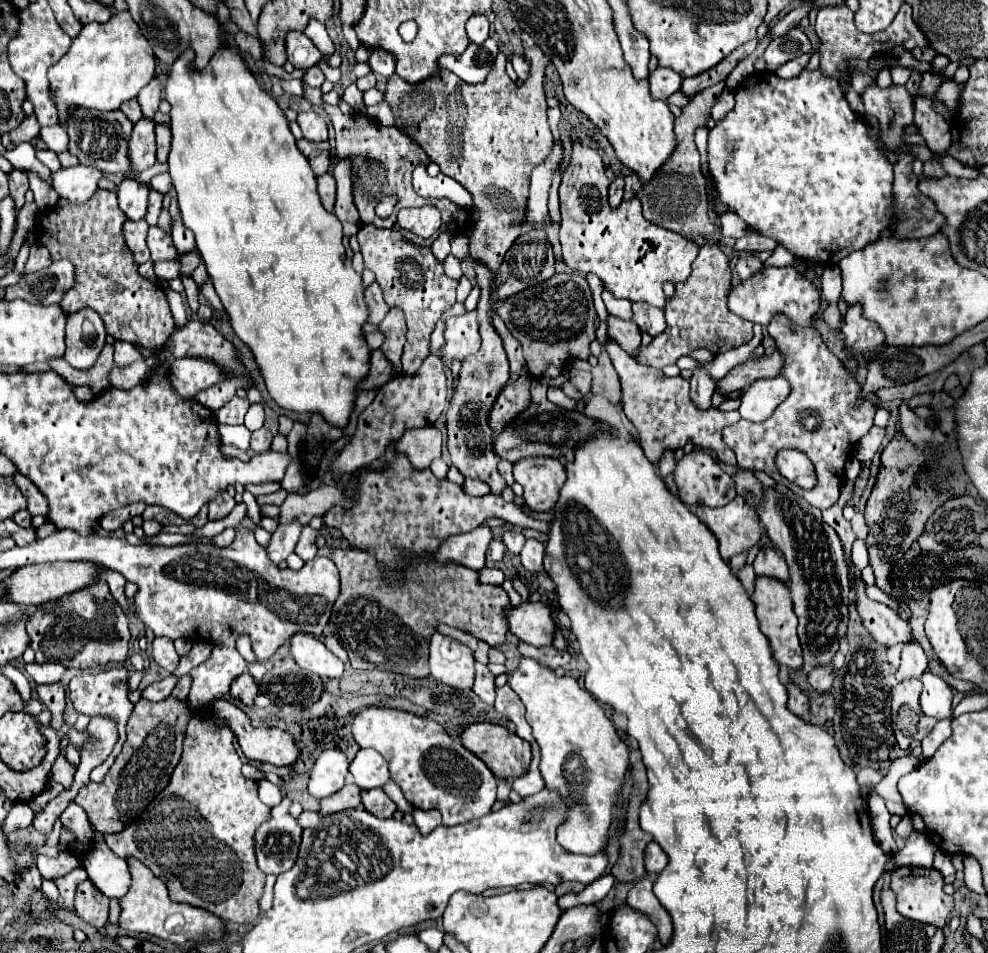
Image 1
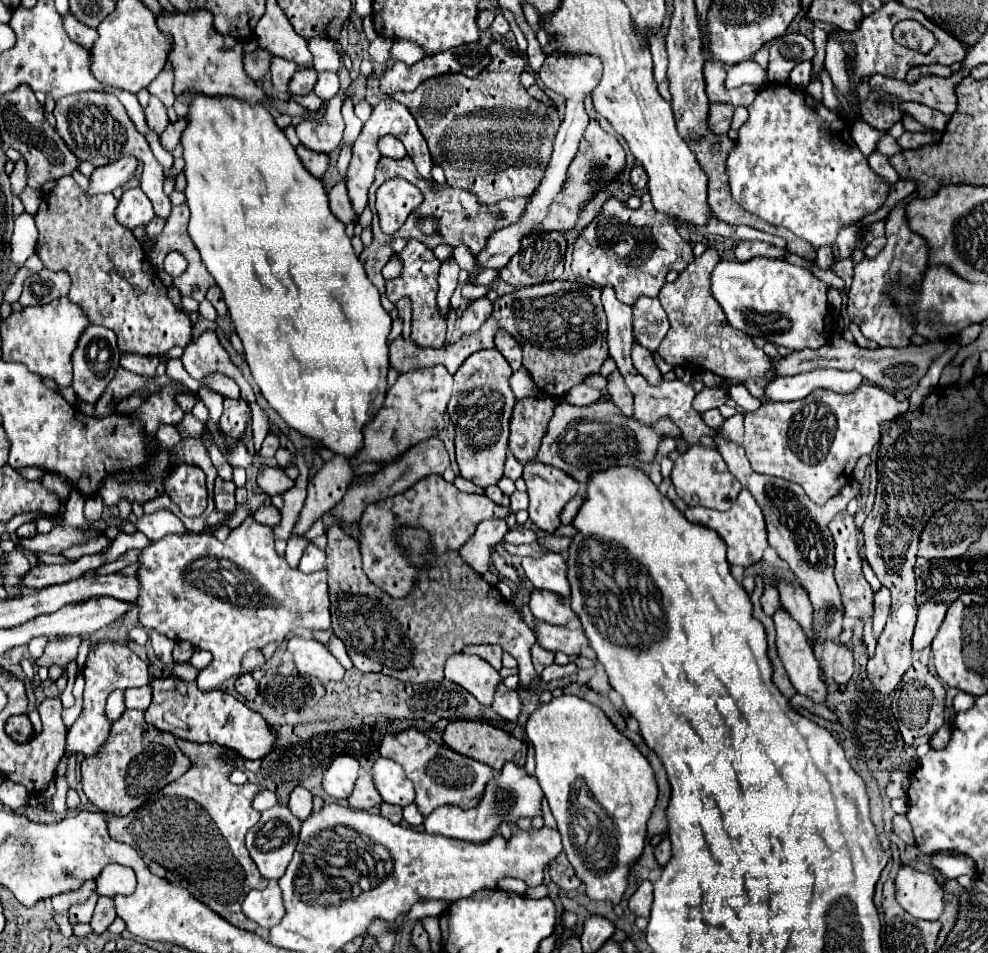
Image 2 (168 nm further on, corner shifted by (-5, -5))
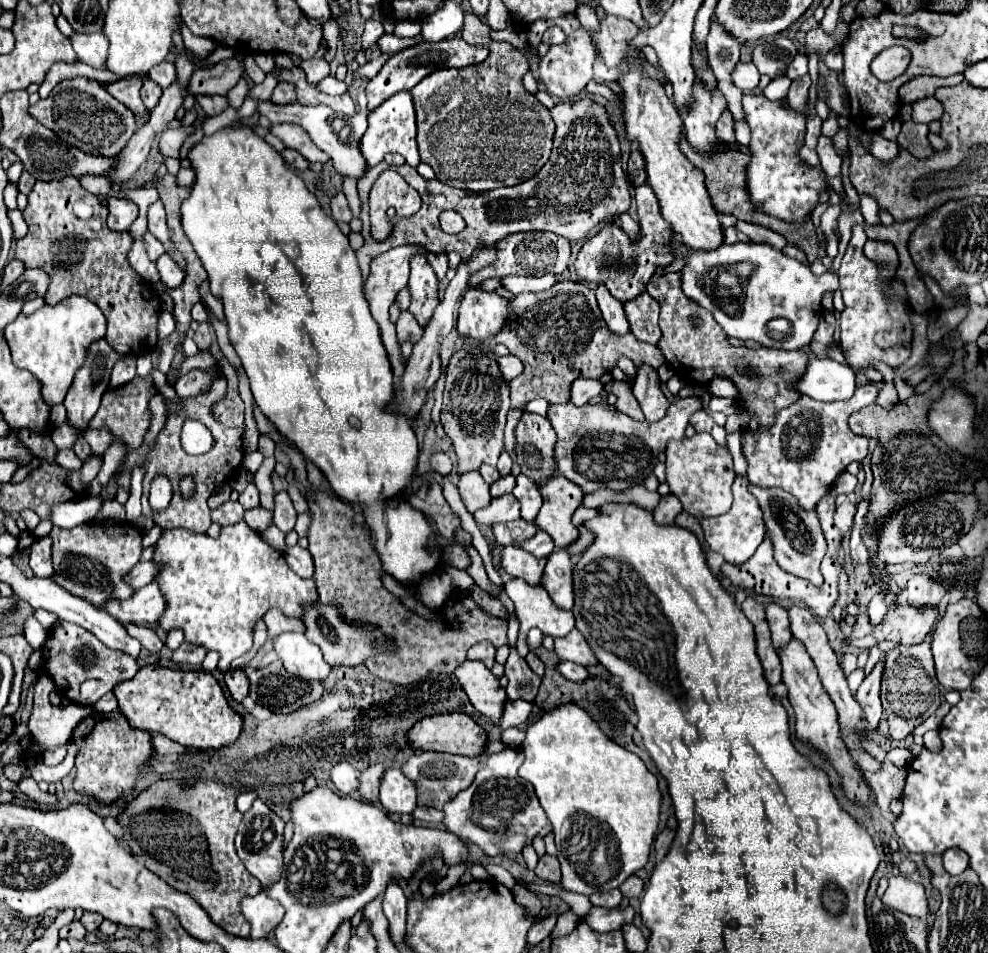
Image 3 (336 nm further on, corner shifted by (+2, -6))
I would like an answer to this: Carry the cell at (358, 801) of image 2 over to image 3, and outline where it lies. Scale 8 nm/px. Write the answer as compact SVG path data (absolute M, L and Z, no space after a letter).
M373 764L373 766L369 766L363 774L361 774L361 778L359 778L359 792L361 792L361 796L363 796L363 800L367 800L367 802L371 802L371 804L375 804L377 800L379 800L379 782L381 782L381 778L383 778L383 770L387 770L383 764Z

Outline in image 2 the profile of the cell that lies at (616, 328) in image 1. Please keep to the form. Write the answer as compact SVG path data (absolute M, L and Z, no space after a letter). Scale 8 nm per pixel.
M634 341L632 345L632 361L634 361L634 367L646 377L646 381L650 385L658 385L662 381L662 375L650 355L650 351L646 347L640 347L638 341Z

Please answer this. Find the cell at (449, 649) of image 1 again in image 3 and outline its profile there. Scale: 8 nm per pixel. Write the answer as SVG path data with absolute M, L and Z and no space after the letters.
M463 662L457 670L455 676L461 684L461 688L467 692L471 704L475 706L477 712L487 716L495 726L499 726L503 706L505 706L505 690L499 686L497 676L483 666L483 662Z

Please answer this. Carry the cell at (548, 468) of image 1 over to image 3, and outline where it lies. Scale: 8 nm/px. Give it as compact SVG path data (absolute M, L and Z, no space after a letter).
M553 476L541 486L543 506L535 518L535 524L551 534L555 548L565 548L579 538L579 530L573 526L571 516L581 506L585 492L579 490L571 480L563 476Z

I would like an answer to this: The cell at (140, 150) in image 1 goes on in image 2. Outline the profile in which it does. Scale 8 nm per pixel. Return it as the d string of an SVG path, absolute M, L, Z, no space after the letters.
M152 97L148 107L146 107L146 125L150 125L150 129L154 129L154 133L162 133L162 129L166 129L168 125L168 115L166 115L166 107L156 99Z

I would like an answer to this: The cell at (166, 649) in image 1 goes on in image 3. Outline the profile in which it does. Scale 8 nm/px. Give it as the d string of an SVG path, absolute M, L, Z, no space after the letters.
M125 624L127 634L131 634L133 638L137 638L149 652L159 652L163 648L163 642L159 640L159 636L155 634L153 628L149 626L137 626L137 624Z

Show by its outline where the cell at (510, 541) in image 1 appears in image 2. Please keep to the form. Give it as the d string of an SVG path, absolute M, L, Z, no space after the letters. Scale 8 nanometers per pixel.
M516 527L516 529L506 533L504 541L512 543L512 545L530 545L536 541L536 533L530 529L524 529L524 527Z

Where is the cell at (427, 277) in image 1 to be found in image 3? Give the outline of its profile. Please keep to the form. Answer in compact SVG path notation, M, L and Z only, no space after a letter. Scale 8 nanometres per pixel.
M415 256L411 260L411 280L409 280L409 290L411 290L411 306L409 310L417 318L419 326L427 326L431 320L433 310L439 304L439 284L433 268L427 264L423 256Z

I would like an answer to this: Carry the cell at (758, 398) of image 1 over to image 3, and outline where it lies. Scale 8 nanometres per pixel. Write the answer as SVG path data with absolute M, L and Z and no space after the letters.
M811 356L805 376L795 384L805 396L821 402L847 400L855 392L855 372L841 362Z

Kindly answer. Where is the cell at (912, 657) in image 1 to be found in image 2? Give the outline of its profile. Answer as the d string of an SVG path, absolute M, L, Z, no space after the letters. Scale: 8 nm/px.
M924 603L918 613L918 623L914 629L912 639L912 653L920 653L926 647L930 647L934 635L938 633L938 627L942 625L946 615L946 605L942 603Z

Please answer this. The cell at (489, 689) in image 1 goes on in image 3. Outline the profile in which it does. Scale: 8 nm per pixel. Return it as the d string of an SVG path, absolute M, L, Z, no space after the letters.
M515 700L515 702L505 702L505 710L503 710L503 718L501 718L501 728L511 728L511 726L521 726L529 720L533 712L533 704L525 702L525 700Z

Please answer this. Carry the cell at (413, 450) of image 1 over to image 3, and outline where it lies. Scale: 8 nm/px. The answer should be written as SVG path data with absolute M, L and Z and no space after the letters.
M437 452L437 454L431 458L431 466L435 468L435 472L439 472L439 474L443 474L443 476L447 476L447 474L453 470L451 458L449 458L447 454L443 454L443 452Z

